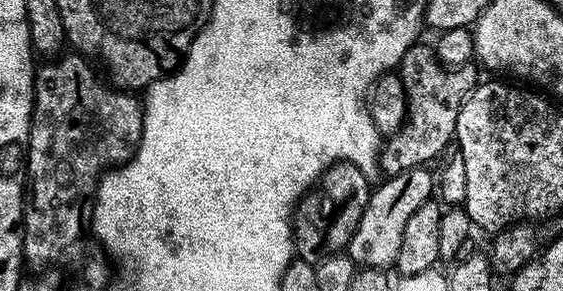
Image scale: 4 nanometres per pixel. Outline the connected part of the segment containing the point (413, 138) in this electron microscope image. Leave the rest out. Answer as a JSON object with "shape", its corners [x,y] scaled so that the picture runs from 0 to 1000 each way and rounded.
{"shape":[[[751,155],[730,158],[726,179],[712,192],[705,230],[709,271],[723,320],[723,405],[716,416],[716,436],[679,491],[673,519],[673,577],[687,605],[742,570],[757,574],[766,564],[758,557],[769,553],[780,526],[785,533],[803,498],[819,357],[826,357],[847,292],[842,223],[790,230],[776,206],[771,168]]]}

